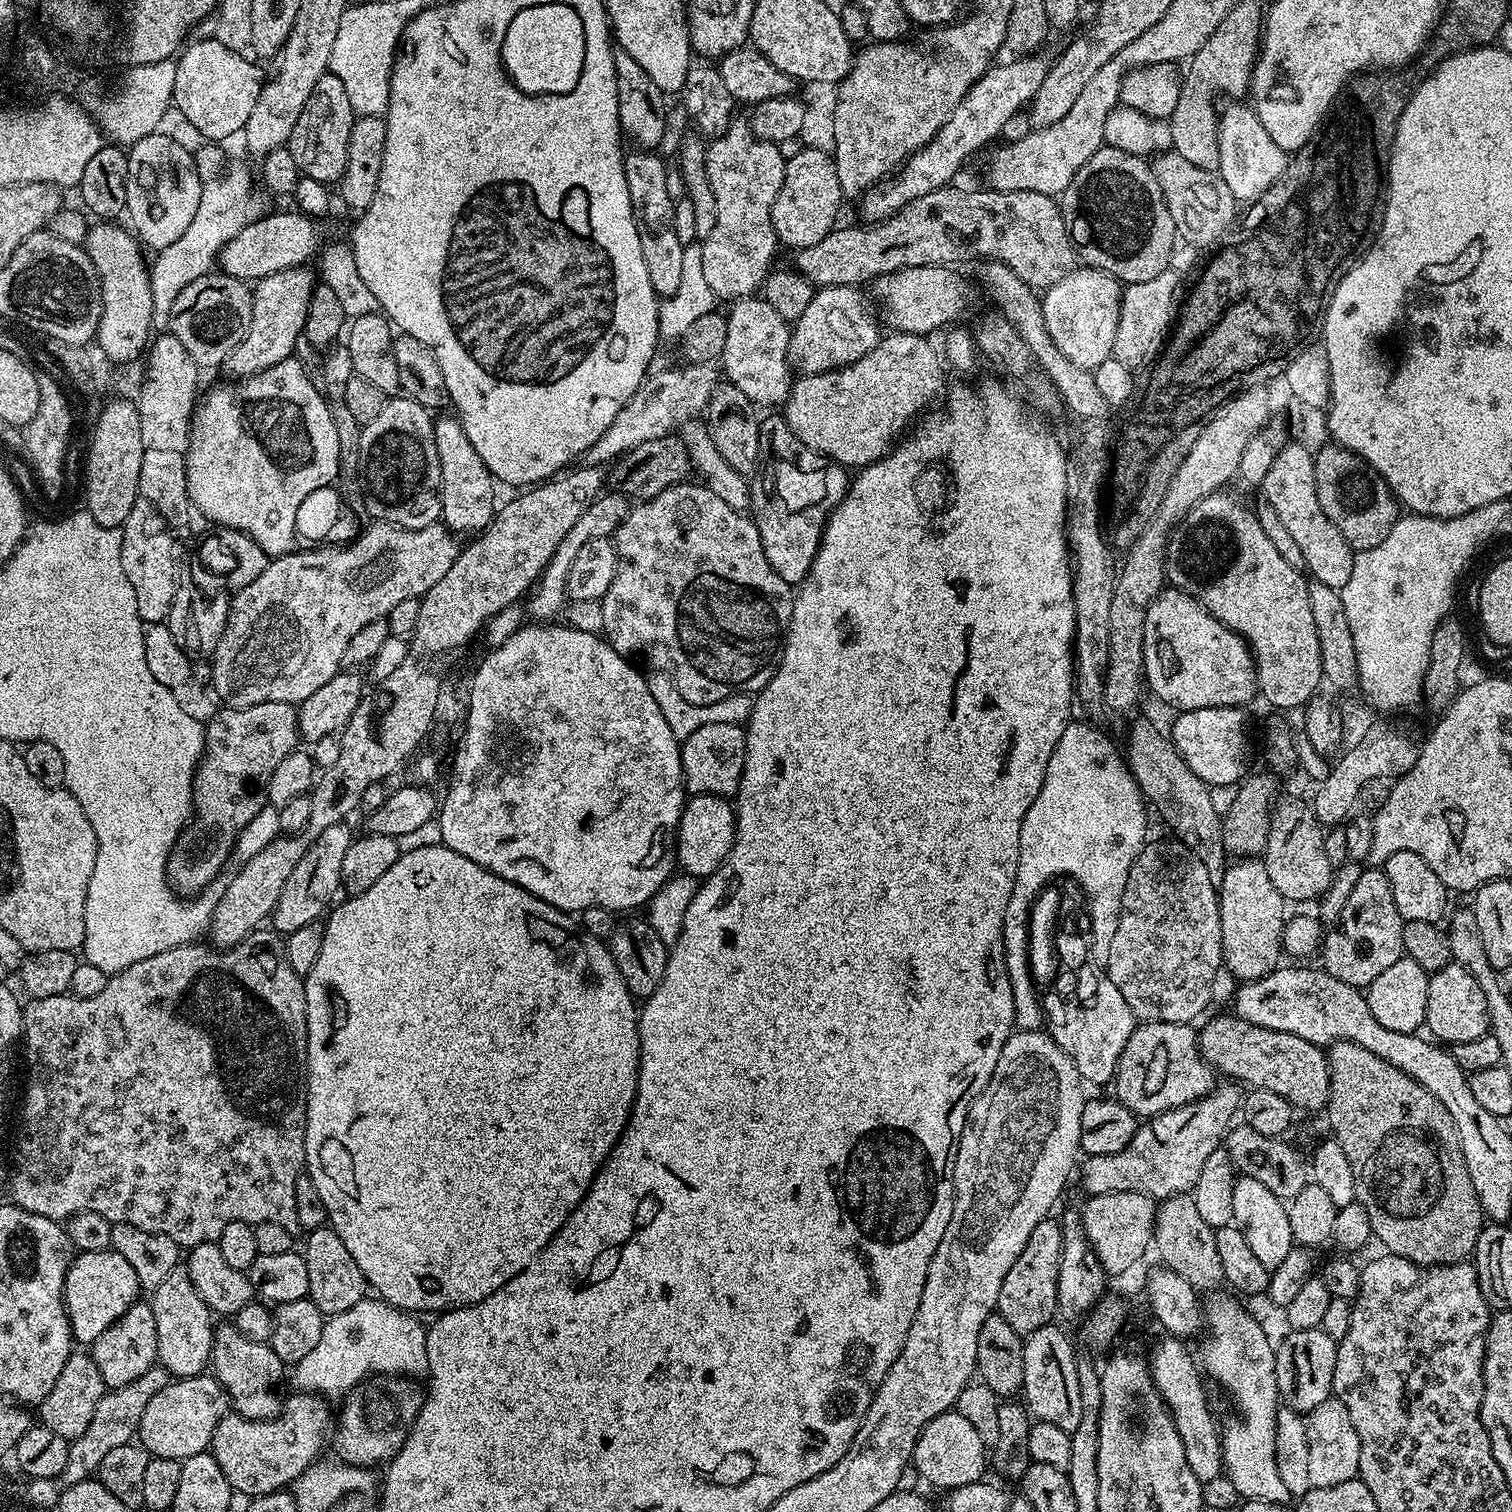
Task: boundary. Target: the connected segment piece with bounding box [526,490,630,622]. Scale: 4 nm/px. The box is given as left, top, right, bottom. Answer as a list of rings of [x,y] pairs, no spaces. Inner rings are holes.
[[[620,490],[608,491],[605,491],[584,511],[582,518],[578,518],[578,522],[574,522],[574,526],[570,526],[566,538],[562,538],[562,542],[558,542],[558,550],[554,550],[554,558],[550,558],[550,562],[545,566],[543,574],[536,581],[526,600],[526,608],[533,621],[552,622],[559,617],[556,616],[559,612],[561,615],[565,611],[570,599],[568,594],[570,566],[574,563],[578,550],[582,550],[582,546],[586,546],[586,542],[595,540],[601,534],[615,533],[617,526],[626,518],[630,507],[629,497]]]

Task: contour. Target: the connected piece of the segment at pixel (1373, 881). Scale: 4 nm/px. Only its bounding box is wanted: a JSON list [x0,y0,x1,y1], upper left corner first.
[1323,867,1405,990]

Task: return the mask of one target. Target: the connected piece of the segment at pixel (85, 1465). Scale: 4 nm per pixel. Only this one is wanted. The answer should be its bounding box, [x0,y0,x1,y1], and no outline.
[62,1366,169,1485]

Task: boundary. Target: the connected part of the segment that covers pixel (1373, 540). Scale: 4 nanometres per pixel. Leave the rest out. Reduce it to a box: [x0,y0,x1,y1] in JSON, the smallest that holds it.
[1314,442,1402,552]

